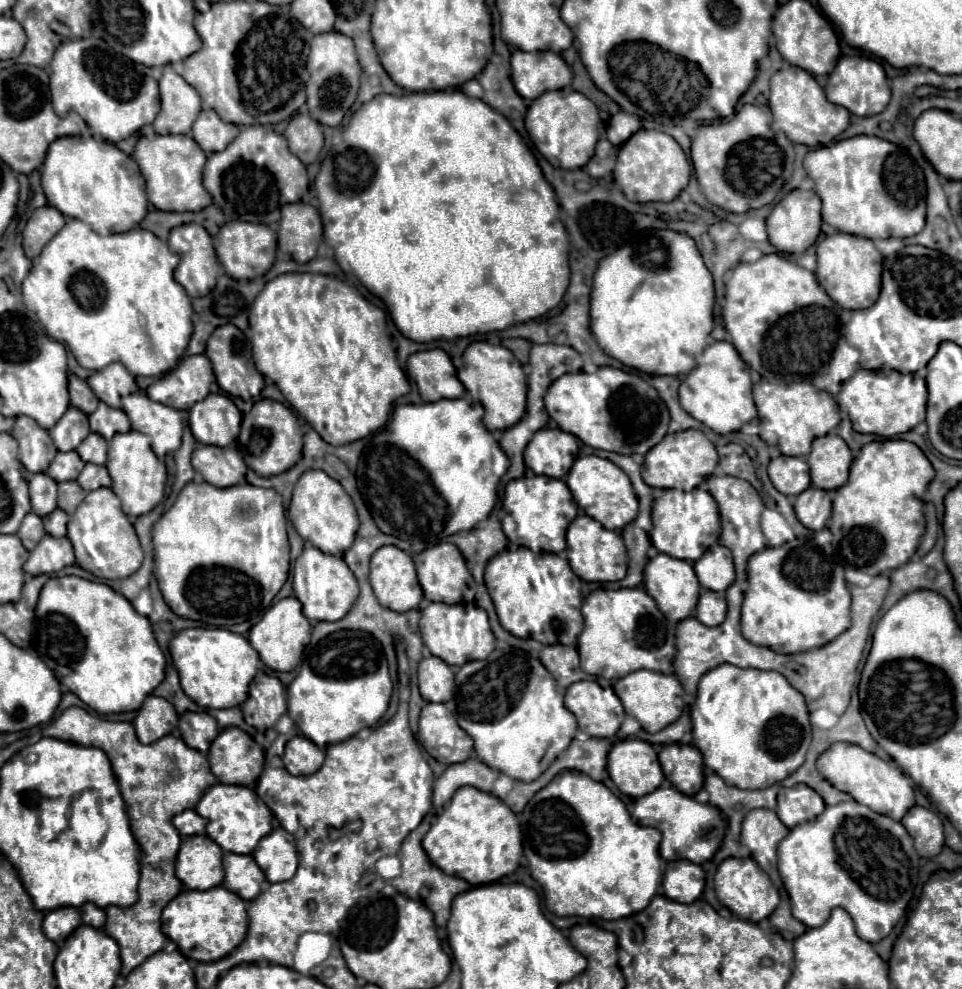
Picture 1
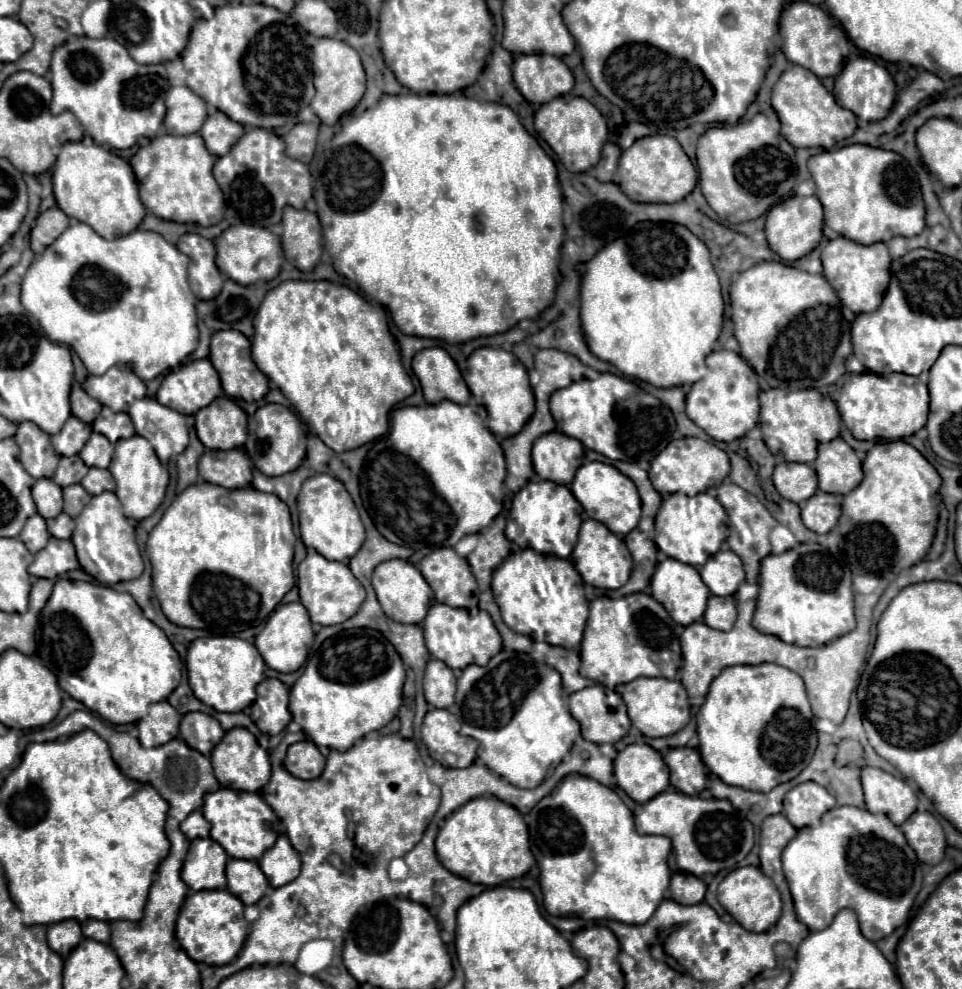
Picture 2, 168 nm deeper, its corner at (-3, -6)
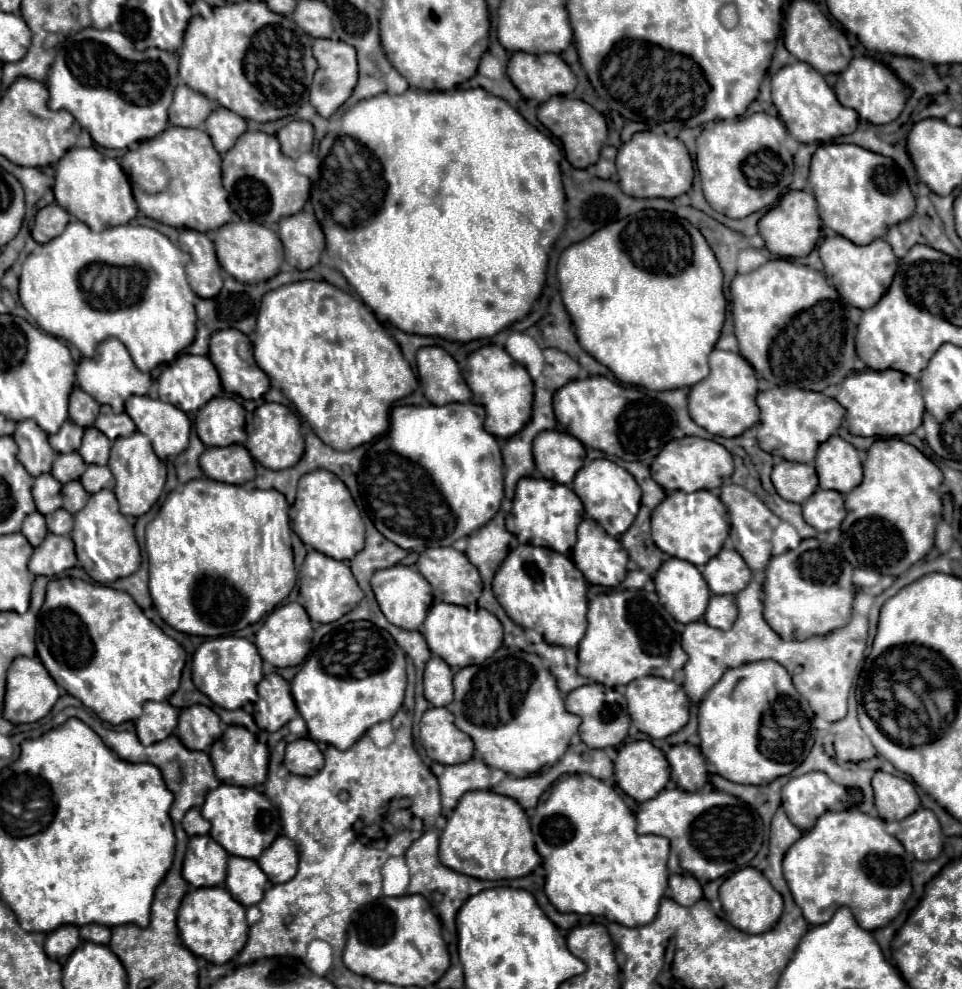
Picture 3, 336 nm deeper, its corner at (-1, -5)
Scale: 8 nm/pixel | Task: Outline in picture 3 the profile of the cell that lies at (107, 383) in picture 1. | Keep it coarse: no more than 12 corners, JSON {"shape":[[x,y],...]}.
{"shape":[[109,338],[77,366],[79,386],[123,412],[129,396],[147,394],[149,374]]}

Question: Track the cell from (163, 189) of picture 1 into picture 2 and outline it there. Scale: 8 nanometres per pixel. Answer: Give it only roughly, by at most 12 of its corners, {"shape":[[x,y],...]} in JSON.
{"shape":[[159,135],[129,165],[149,213],[217,225],[201,135]]}

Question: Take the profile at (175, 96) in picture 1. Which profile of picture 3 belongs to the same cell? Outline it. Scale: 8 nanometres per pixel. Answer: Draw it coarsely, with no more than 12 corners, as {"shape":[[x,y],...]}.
{"shape":[[181,84],[169,108],[173,126],[201,126],[213,102]]}

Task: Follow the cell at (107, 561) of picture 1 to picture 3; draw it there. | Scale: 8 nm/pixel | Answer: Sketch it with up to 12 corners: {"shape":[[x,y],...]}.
{"shape":[[111,490],[75,514],[81,568],[99,584],[139,570],[133,526]]}

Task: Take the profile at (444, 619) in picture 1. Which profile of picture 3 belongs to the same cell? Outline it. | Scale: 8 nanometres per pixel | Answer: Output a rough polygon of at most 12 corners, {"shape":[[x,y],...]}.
{"shape":[[437,602],[420,632],[431,654],[463,668],[503,644],[499,620],[476,604]]}

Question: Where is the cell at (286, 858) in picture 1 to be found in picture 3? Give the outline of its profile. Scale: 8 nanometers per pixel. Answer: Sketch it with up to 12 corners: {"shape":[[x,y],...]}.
{"shape":[[279,836],[257,862],[273,884],[297,874],[295,844]]}

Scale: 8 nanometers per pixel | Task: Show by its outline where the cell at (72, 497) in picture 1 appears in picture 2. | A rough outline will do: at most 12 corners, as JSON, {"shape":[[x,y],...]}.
{"shape":[[81,485],[63,489],[63,511],[77,517],[91,501]]}

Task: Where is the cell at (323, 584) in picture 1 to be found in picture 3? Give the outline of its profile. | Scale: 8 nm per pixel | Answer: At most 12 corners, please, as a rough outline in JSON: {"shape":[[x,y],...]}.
{"shape":[[309,550],[297,602],[319,624],[351,612],[363,592],[345,562]]}

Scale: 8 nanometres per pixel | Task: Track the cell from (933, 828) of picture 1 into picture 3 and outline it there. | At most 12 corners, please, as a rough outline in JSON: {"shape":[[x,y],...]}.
{"shape":[[931,810],[899,824],[897,840],[917,860],[941,854],[943,832]]}

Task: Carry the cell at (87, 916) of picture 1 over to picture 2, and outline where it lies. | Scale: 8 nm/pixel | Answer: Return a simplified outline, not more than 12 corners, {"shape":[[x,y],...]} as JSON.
{"shape":[[105,921],[81,923],[83,935],[109,943],[111,929]]}

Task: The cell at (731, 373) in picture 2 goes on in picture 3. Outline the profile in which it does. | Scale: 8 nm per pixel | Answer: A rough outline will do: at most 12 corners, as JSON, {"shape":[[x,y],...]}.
{"shape":[[713,350],[689,390],[691,418],[723,438],[759,420],[757,378],[735,352]]}

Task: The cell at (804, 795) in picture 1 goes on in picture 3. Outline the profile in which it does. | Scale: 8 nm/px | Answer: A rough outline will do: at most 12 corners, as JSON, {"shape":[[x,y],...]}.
{"shape":[[823,772],[791,778],[783,810],[799,830],[811,830],[827,810],[847,810],[859,790]]}

